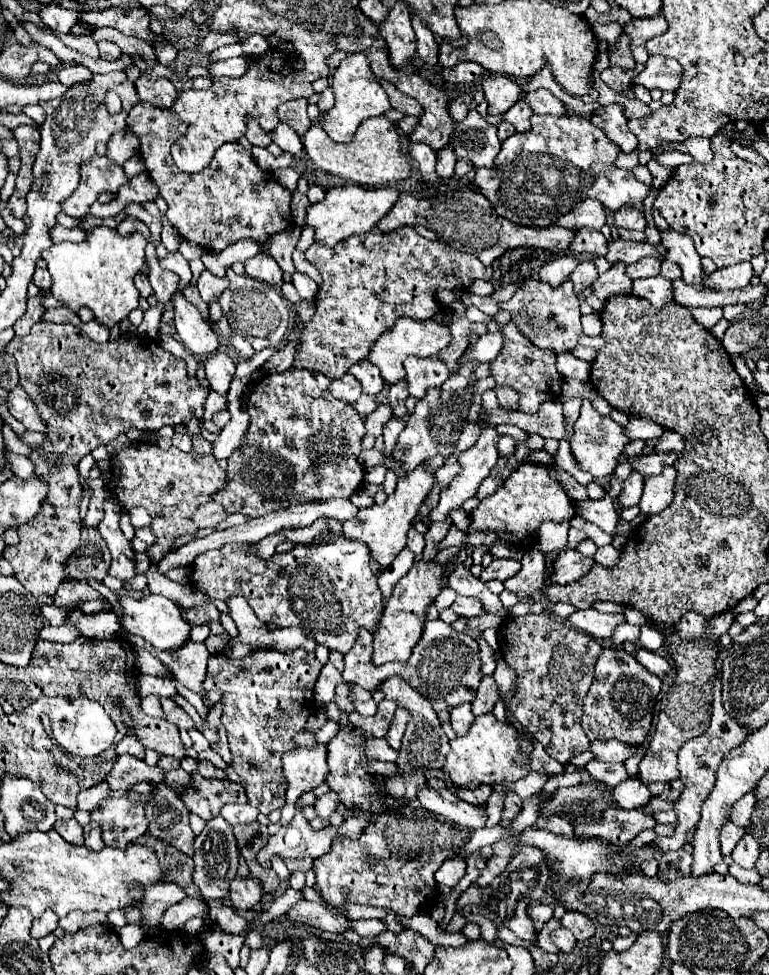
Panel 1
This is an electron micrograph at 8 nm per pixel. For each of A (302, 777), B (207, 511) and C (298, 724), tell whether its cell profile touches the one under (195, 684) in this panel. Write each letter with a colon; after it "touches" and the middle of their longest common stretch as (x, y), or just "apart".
A: apart
B: apart
C: touches (206, 664)

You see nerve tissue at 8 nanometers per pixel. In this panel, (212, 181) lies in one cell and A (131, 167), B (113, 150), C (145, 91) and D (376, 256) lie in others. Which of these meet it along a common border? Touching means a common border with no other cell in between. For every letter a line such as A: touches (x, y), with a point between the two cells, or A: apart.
A: touches (143, 161)
B: touches (135, 137)
C: touches (154, 105)
D: apart

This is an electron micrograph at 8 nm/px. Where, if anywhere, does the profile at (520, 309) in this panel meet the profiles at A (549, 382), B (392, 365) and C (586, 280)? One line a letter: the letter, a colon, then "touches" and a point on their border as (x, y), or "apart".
A: touches (532, 340)
B: apart
C: touches (573, 285)

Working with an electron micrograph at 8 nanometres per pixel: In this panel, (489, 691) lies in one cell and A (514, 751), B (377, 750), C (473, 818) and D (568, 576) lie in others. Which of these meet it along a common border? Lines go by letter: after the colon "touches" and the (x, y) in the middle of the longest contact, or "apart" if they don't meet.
A: touches (483, 714)
B: apart
C: apart
D: apart

